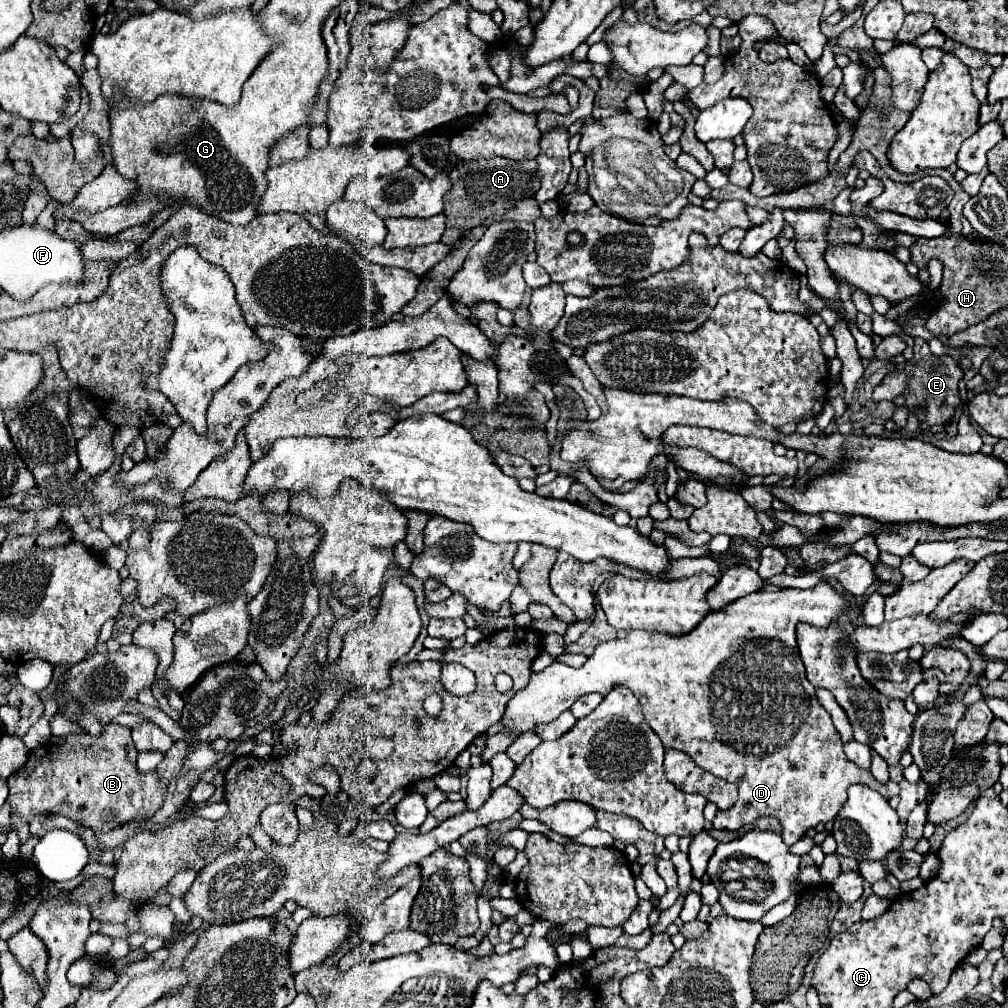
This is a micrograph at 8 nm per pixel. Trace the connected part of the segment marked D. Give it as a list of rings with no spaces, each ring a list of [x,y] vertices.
[[[822,583],[814,589],[768,589],[750,593],[732,601],[720,611],[708,613],[708,617],[704,617],[704,621],[684,637],[628,631],[624,639],[600,643],[594,655],[580,669],[574,669],[562,661],[554,661],[544,671],[532,673],[528,687],[518,691],[506,705],[502,721],[504,727],[516,729],[518,737],[526,731],[532,731],[538,723],[554,721],[582,695],[600,693],[604,697],[616,685],[624,685],[632,689],[640,701],[644,719],[656,731],[664,747],[684,751],[698,767],[738,787],[738,803],[728,811],[716,813],[714,829],[736,831],[762,815],[770,815],[782,823],[784,843],[792,845],[808,829],[820,823],[828,823],[836,817],[842,803],[846,801],[846,789],[850,783],[864,783],[886,799],[900,793],[896,781],[888,781],[884,785],[874,779],[872,771],[860,769],[848,761],[846,753],[842,751],[840,733],[832,725],[828,711],[818,703],[814,687],[808,683],[804,663],[798,655],[798,621],[824,628],[838,621],[842,613],[848,613],[852,623],[858,621],[842,593],[830,583]]]

